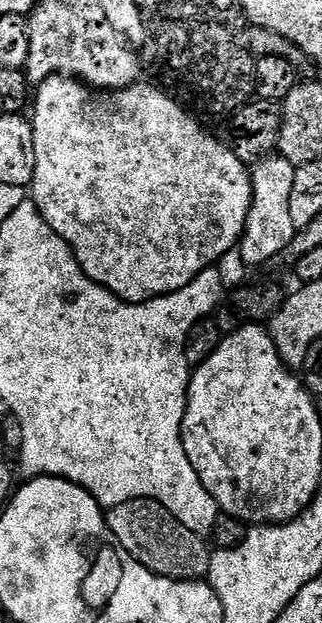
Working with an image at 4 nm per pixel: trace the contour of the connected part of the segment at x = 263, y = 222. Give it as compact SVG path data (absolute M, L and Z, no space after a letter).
M281 157L261 159L253 164L250 180L252 181L252 205L248 213L246 230L242 232L240 252L242 259L250 267L258 267L261 263L270 263L281 256L286 246L294 240L296 228L292 221L292 212L288 201L292 201L292 181L295 164Z

